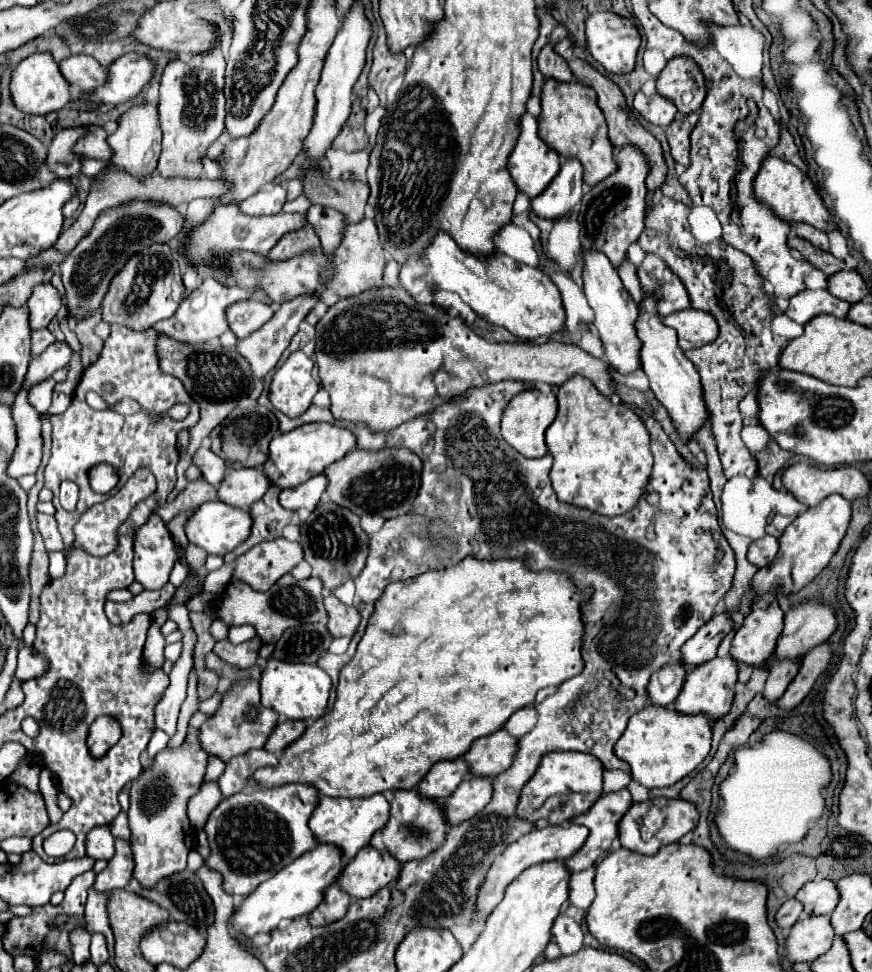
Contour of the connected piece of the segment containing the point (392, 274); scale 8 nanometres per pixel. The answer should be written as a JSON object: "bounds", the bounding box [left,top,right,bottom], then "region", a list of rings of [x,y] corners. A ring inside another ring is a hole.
{"bounds":[383,261,399,287],"region":[[[395,261],[387,262],[383,276],[383,280],[387,286],[392,286],[392,287],[397,286],[399,282],[397,266],[398,263]]]}

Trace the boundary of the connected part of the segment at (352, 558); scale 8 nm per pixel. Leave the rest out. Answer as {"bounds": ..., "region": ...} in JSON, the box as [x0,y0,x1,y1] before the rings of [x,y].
{"bounds":[300,500,368,590],"region":[[[322,500],[310,518],[302,524],[300,544],[304,548],[304,560],[312,566],[312,576],[320,578],[328,590],[354,580],[362,572],[368,558],[368,542],[368,534],[360,528],[360,518],[354,512],[326,500]]]}

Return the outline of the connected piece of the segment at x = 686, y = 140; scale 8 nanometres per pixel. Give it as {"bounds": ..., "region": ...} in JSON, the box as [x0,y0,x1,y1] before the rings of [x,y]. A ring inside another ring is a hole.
{"bounds":[666,114,698,166],"region":[[[688,114],[682,118],[676,118],[668,128],[666,128],[666,138],[672,148],[672,158],[684,166],[690,164],[690,132],[694,130],[698,122],[698,114]]]}

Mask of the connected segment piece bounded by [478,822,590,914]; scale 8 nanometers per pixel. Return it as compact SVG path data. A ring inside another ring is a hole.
M568 824L568 826L546 826L546 828L534 828L530 834L522 836L520 840L516 840L514 844L510 844L504 854L500 854L492 868L486 874L484 884L480 886L478 892L478 912L490 914L492 908L496 908L496 904L502 900L506 886L516 880L528 866L538 864L538 862L548 862L548 860L566 860L570 858L578 848L582 848L582 844L586 842L590 830L586 826L580 824Z

